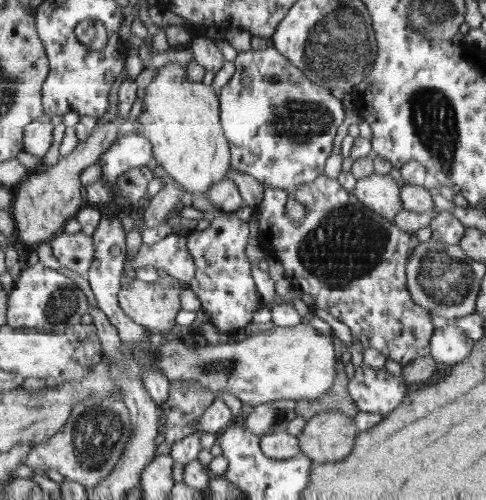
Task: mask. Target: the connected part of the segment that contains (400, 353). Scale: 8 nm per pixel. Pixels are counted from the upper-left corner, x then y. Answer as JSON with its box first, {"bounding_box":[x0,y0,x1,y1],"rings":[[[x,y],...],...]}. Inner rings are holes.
{"bounding_box":[254,174,433,367],"rings":[[[325,174],[315,182],[296,187],[295,195],[308,207],[308,216],[301,224],[293,224],[285,218],[291,193],[264,186],[265,199],[254,208],[260,225],[258,239],[264,251],[282,264],[290,286],[310,295],[314,309],[325,311],[351,329],[365,350],[377,349],[401,367],[430,354],[433,325],[429,323],[429,312],[414,303],[406,276],[408,255],[417,247],[415,234],[401,231],[390,219],[367,207],[353,192],[346,191],[337,178]]]}

